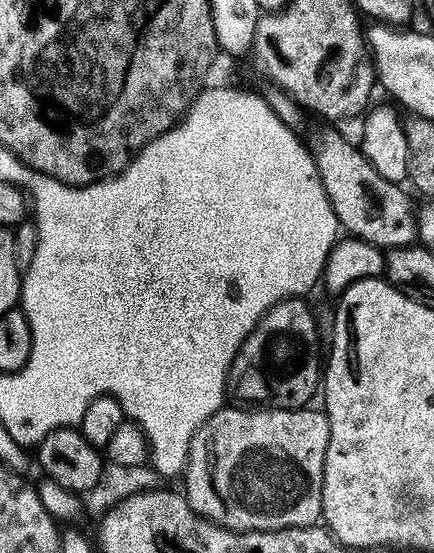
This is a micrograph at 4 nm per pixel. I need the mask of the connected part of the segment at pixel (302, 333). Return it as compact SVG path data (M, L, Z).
M289 297L282 299L280 302L275 303L270 310L268 310L263 317L254 325L252 332L244 338L242 345L238 349L238 353L234 357L234 361L228 370L228 382L226 384L226 391L229 396L232 395L233 400L239 401L244 405L251 405L256 409L286 409L287 411L294 411L297 409L304 409L309 406L308 403L312 398L317 398L318 392L322 387L322 350L318 341L318 332L315 329L315 313L311 306L304 304L305 300L300 297Z

